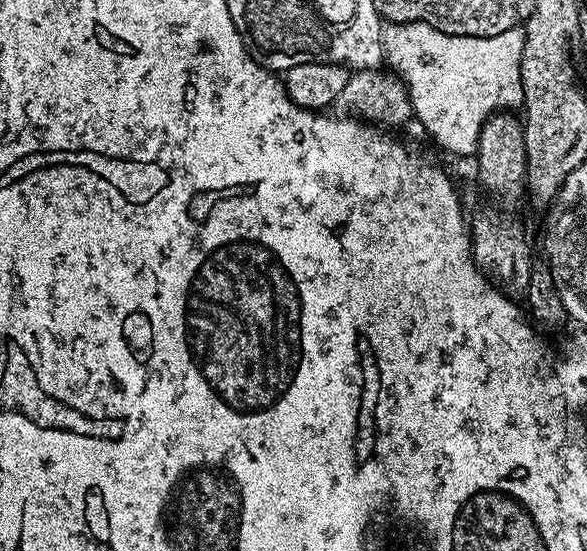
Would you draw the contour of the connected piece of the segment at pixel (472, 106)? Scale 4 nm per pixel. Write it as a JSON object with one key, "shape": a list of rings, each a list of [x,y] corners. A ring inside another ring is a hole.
{"shape":[[[385,23],[381,29],[384,62],[390,63],[388,66],[405,82],[416,122],[425,126],[426,133],[443,150],[469,157],[476,156],[481,130],[491,116],[523,104],[521,58],[524,44],[524,26],[512,27],[495,37],[448,35],[436,31],[429,23]]]}

